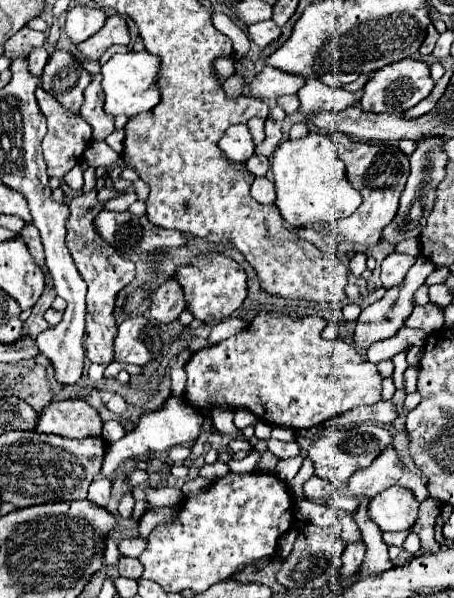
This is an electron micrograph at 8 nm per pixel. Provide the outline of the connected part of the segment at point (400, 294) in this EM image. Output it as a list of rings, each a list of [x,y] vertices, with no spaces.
[[[420,254],[418,260],[416,260],[416,264],[408,270],[408,274],[406,274],[406,278],[404,278],[404,282],[402,282],[400,286],[390,288],[390,290],[384,294],[382,300],[378,300],[378,302],[374,302],[374,304],[370,304],[368,308],[362,310],[362,314],[360,314],[360,318],[358,318],[358,326],[356,326],[356,330],[354,330],[354,340],[356,340],[362,348],[368,348],[368,346],[370,346],[372,342],[376,342],[376,340],[384,340],[384,338],[394,336],[394,334],[406,324],[408,316],[410,316],[412,310],[414,310],[412,296],[414,296],[416,288],[426,282],[426,278],[428,278],[428,274],[430,274],[432,270],[434,270],[432,262],[428,262],[428,258],[424,258],[424,254]]]

